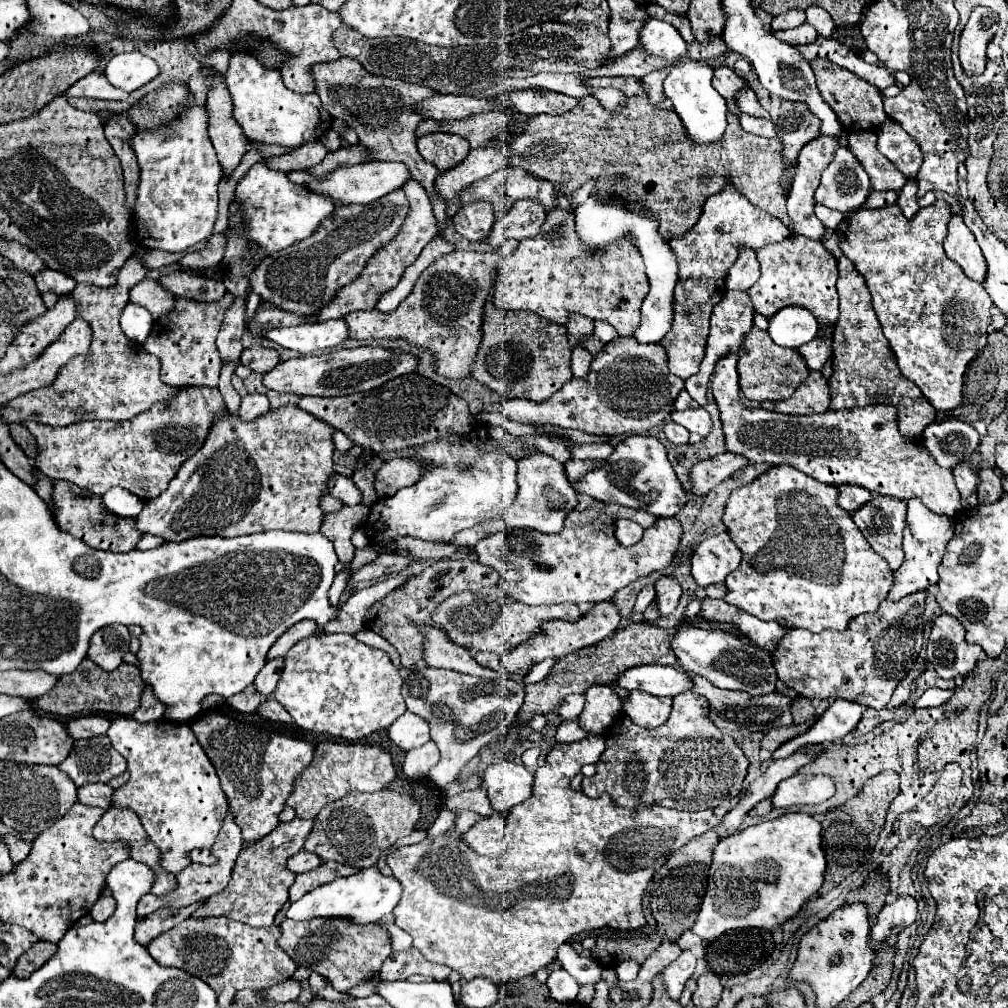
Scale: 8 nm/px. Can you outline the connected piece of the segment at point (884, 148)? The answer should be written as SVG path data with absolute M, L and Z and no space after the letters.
M892 119L876 127L876 133L878 133L880 153L888 157L908 179L910 177L914 179L922 163L920 145Z

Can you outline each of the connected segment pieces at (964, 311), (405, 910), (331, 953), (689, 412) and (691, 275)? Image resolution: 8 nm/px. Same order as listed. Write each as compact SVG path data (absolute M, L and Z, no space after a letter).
M944 199L920 209L912 219L906 219L898 205L882 209L860 209L858 213L844 217L846 229L838 231L840 249L854 261L858 273L866 279L872 295L872 307L878 315L882 331L898 359L898 367L904 377L914 381L930 405L938 411L956 409L962 403L962 385L968 363L986 347L986 327L990 325L992 299L986 289L968 279L962 269L944 255L942 241L946 237L946 225L952 213Z
M604 733L602 735L594 735L594 737L584 737L580 741L574 743L556 743L552 747L552 751L546 755L546 763L542 767L536 769L534 773L534 783L532 783L532 795L522 803L522 805L540 805L540 817L536 819L536 807L520 807L516 805L510 815L508 815L508 847L506 853L502 857L482 857L470 849L466 849L466 845L462 845L462 841L458 841L460 835L454 837L434 837L434 839L424 839L418 845L410 845L410 847L400 847L398 851L390 853L386 857L386 865L392 869L394 877L402 883L404 891L398 901L396 907L393 909L395 923L404 929L406 933L412 935L414 939L414 947L428 959L434 963L442 963L448 965L450 969L460 971L460 975L464 979L474 979L474 977L488 977L492 983L502 985L506 981L512 979L522 979L526 975L532 975L534 971L538 971L540 967L550 965L556 959L556 949L570 941L574 935L578 933L586 933L586 931L594 931L594 929L602 929L602 927L612 927L612 929L640 929L646 925L644 913L642 913L642 893L648 887L648 881L652 879L652 875L656 873L656 869L666 861L668 853L680 849L682 845L686 845L692 837L702 835L704 831L716 827L722 817L726 815L728 809L724 807L714 807L714 809L704 809L704 811L678 811L678 809L668 809L668 807L660 807L660 805L636 805L634 809L622 809L618 807L612 797L608 793L600 795L598 799L590 799L584 793L578 793L570 787L570 779L580 771L580 767L584 763L598 763L598 757L604 751Z
M284 919L280 925L278 947L284 949L300 967L328 977L332 987L338 991L346 991L354 985L370 981L374 975L378 975L382 961L392 953L390 937L382 925L356 927L350 925L350 921L338 919Z
M704 407L696 409L684 409L684 411L672 411L670 419L682 427L686 427L690 433L700 433L706 437L712 429L712 419Z
M734 187L722 189L718 195L706 199L698 223L682 237L670 239L670 249L678 259L678 283L674 287L674 321L670 331L660 339L668 355L670 373L688 379L698 373L706 353L708 321L714 303L726 293L726 275L738 257L738 245L748 245L754 251L786 239L790 231L766 211L754 207Z

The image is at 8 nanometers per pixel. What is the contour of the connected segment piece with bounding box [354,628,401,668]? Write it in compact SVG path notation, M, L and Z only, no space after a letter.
M364 628L360 630L358 633L354 634L355 638L362 643L370 645L375 648L382 649L388 653L392 662L397 668L400 668L400 656L396 649L383 637L375 633L374 631Z

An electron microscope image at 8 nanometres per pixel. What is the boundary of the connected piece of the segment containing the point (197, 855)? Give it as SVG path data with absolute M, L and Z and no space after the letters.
M192 849L188 859L192 863L202 863L202 865L216 865L218 863L218 859L212 855L210 849Z

